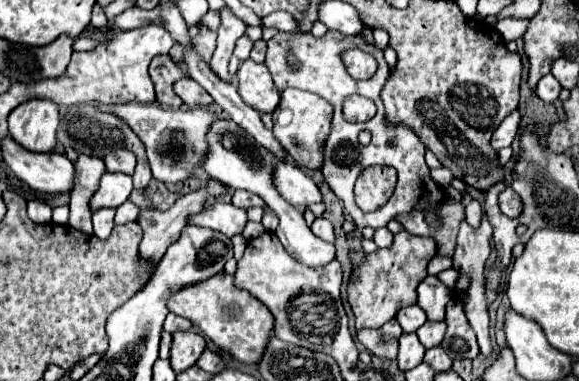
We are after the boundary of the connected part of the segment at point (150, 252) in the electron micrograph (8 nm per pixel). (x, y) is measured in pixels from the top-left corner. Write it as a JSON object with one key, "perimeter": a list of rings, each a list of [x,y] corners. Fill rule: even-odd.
{"perimeter":[[[207,179],[207,185],[205,185],[205,187],[201,187],[201,189],[193,191],[193,193],[187,193],[187,195],[179,197],[171,209],[167,209],[167,211],[157,211],[157,209],[151,209],[151,207],[149,207],[149,209],[145,209],[145,211],[139,213],[137,223],[143,227],[143,241],[141,241],[141,245],[139,245],[139,261],[149,265],[149,275],[155,273],[155,269],[157,269],[161,257],[165,255],[165,249],[179,239],[181,229],[187,225],[187,215],[199,213],[199,211],[205,207],[207,195],[211,195],[211,191],[227,191],[227,189],[231,189],[231,187],[227,187],[227,185],[223,185],[223,183],[215,181],[215,179]]]}

